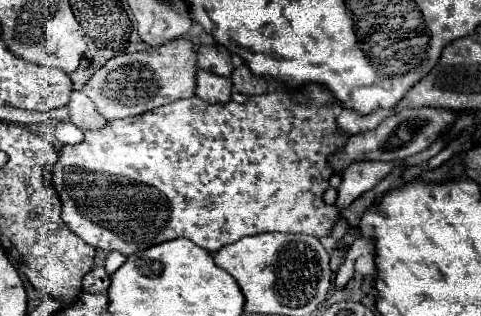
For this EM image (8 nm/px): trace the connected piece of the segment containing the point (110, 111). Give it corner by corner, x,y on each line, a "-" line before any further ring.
172,39
148,51
110,59
88,79
88,83
82,87
82,93
94,101
102,117
112,121
146,113
154,107
172,103
176,99
192,97
194,79
196,79
194,45
188,39

